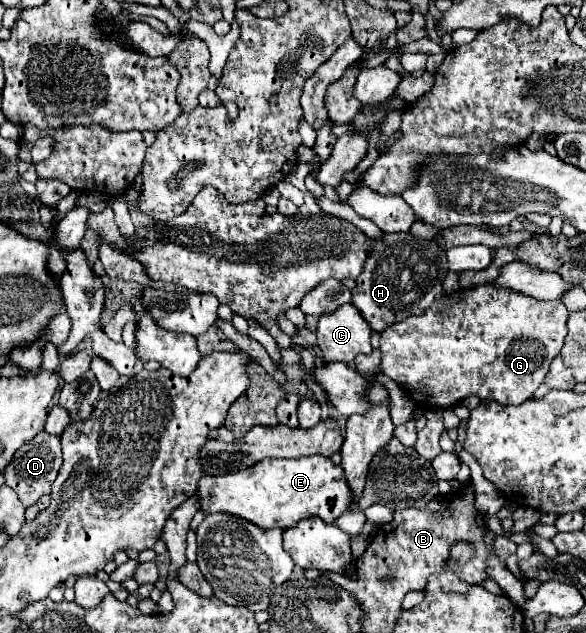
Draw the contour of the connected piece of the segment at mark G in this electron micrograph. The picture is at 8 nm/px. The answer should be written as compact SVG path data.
M483 284L483 286L473 286L473 288L463 288L459 292L453 292L453 294L443 294L439 298L439 302L435 300L435 304L431 308L427 308L427 312L423 312L421 316L409 316L405 318L403 322L397 322L389 328L385 328L381 332L381 356L383 356L383 372L395 382L399 384L407 396L413 400L413 404L417 408L451 408L455 404L459 404L463 398L467 396L479 396L481 400L495 400L503 406L519 406L523 404L527 398L531 398L535 394L535 390L539 388L539 384L543 382L543 378L547 376L549 372L549 364L551 360L559 354L559 350L563 348L563 342L565 342L565 336L567 336L567 316L569 316L569 310L565 308L565 304L561 300L535 300L527 294L519 294L515 290L503 290L501 286L495 286L495 284Z

